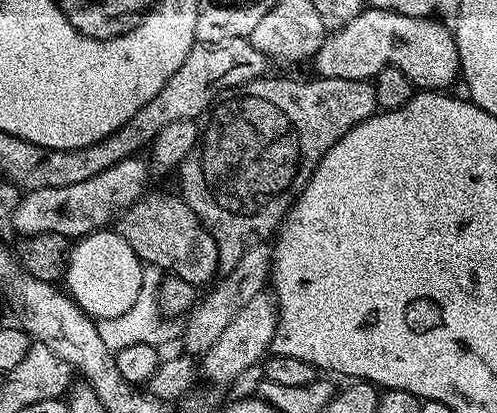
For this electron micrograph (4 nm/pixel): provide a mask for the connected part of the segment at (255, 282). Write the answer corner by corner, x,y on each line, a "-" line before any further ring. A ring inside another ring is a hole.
268,244
252,246
250,252
246,252
246,256
242,256
242,260
238,260
238,268
223,275
207,291
209,294
205,298
203,295
187,315
188,323
185,321
182,326
182,342
188,345
187,353
192,356
204,355
214,344
214,340
218,340
218,336
222,336
226,324
230,324
230,320
234,320
237,312
246,308
246,304
250,304
250,300
254,300
254,296
265,293
271,273
272,246

